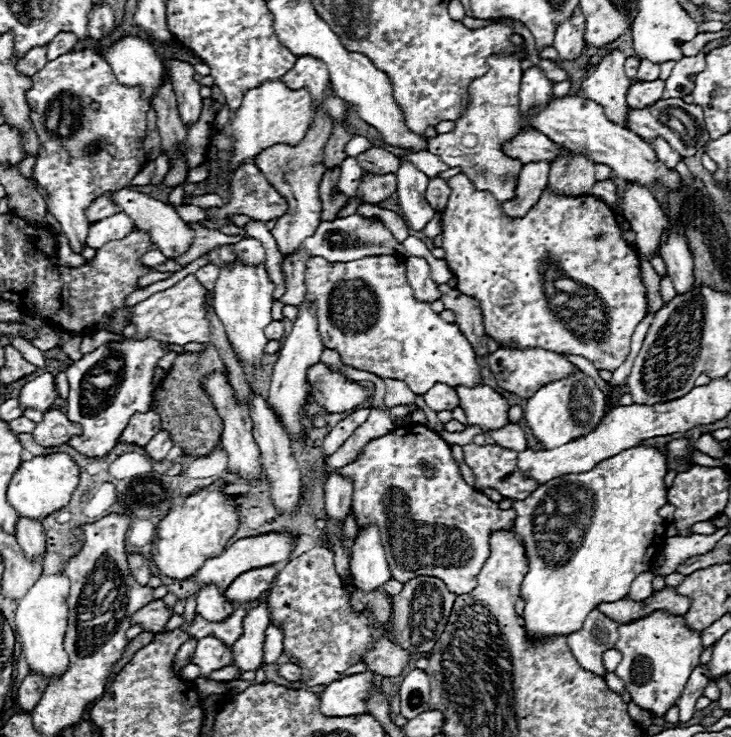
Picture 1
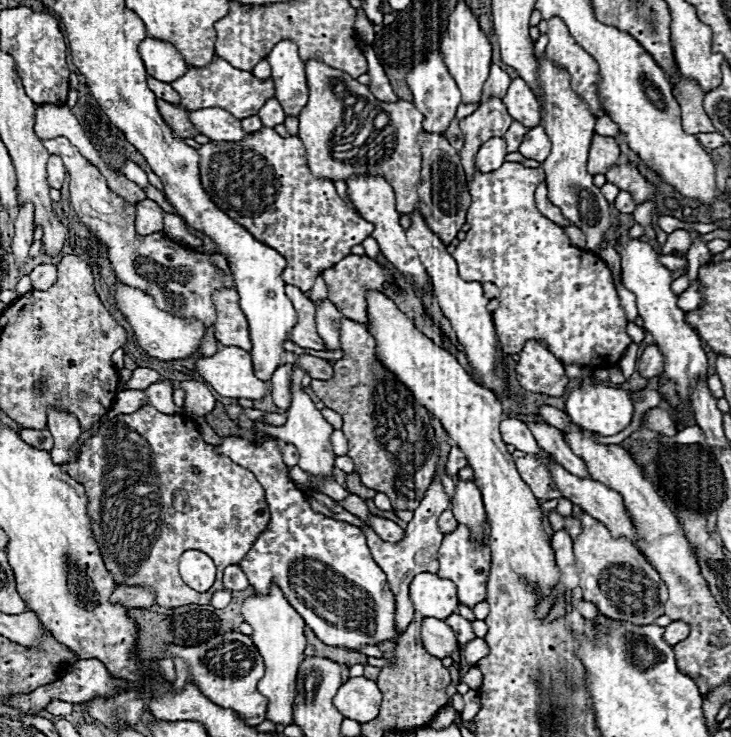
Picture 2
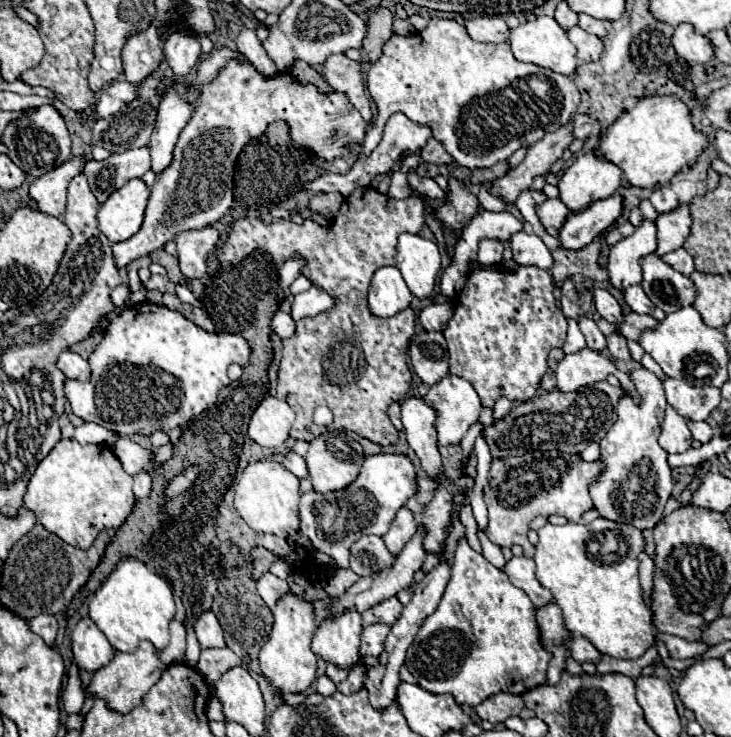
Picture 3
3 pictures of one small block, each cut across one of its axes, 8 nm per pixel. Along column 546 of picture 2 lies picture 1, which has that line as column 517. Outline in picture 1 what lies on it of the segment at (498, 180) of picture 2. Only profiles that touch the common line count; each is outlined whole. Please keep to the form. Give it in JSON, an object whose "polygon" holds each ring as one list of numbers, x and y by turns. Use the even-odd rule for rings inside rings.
{"polygon":[[464,174,452,176,448,184,452,186,452,194,442,212,442,248,446,250,444,260,458,280,458,290,480,302,486,334,494,338,502,348,544,348,544,350,558,352,558,354,576,354,576,356,584,356,586,360,590,360,596,366,596,370,614,372,626,360,630,352,630,338,636,326,640,324,640,320,648,314,648,298,646,298,646,286,640,276,638,250,632,248,622,238,622,228,618,226,616,214,612,212,612,208,608,208,604,202,596,200,594,196,552,196,548,190,544,190,538,204,528,212,528,216,520,220,508,220,502,214,502,206,494,200,494,196,490,192,472,188,472,182],[598,234,602,236,600,240,596,240]]}

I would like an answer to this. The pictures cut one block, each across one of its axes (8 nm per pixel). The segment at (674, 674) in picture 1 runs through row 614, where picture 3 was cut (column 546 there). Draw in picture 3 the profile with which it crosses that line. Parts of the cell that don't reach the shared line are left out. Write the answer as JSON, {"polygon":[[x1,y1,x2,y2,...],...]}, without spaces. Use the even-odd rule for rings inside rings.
{"polygon":[[462,538,456,546,452,578,438,608,424,620,412,646,408,648,406,666,416,676,418,686,434,694,450,692,458,704,478,706,486,698,500,692,524,694,526,690,546,682,546,668,552,660,552,652,548,652,540,642,534,608,536,606,530,602,526,592,516,588,502,570,494,568,482,554,468,546,466,538]]}

